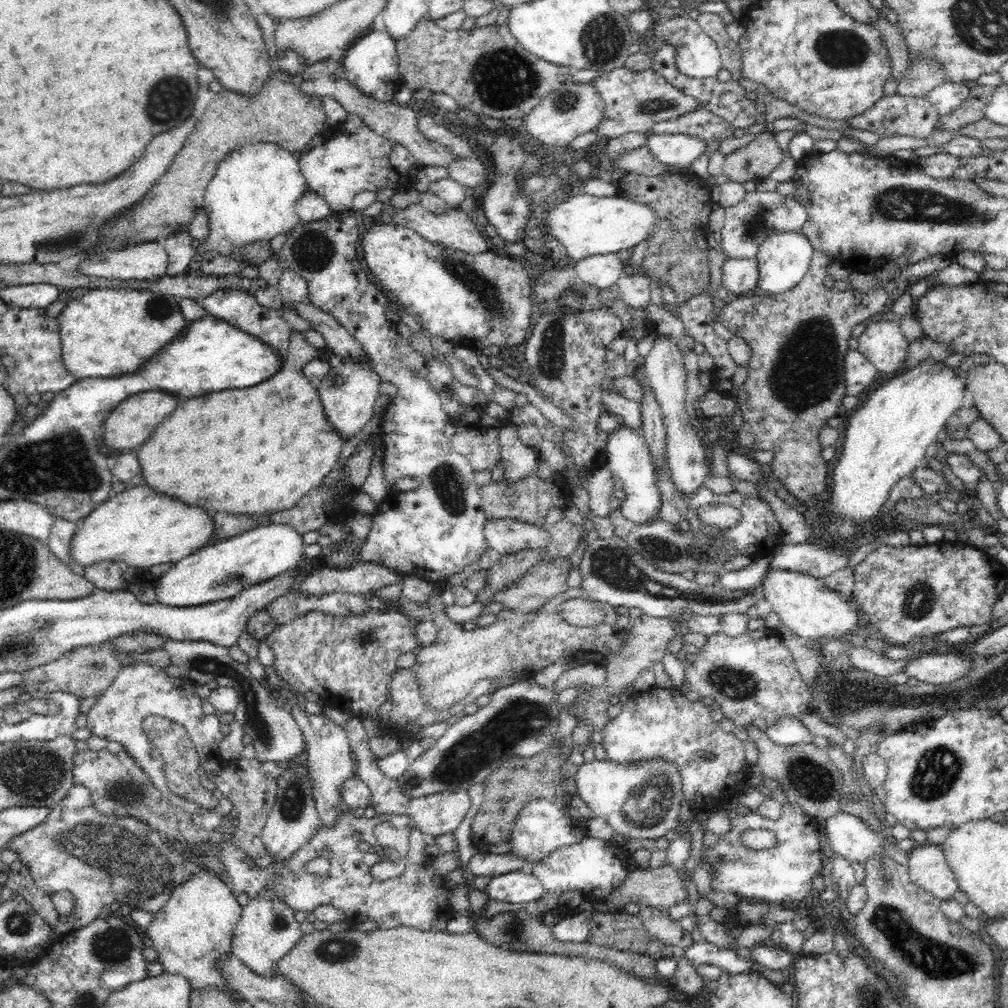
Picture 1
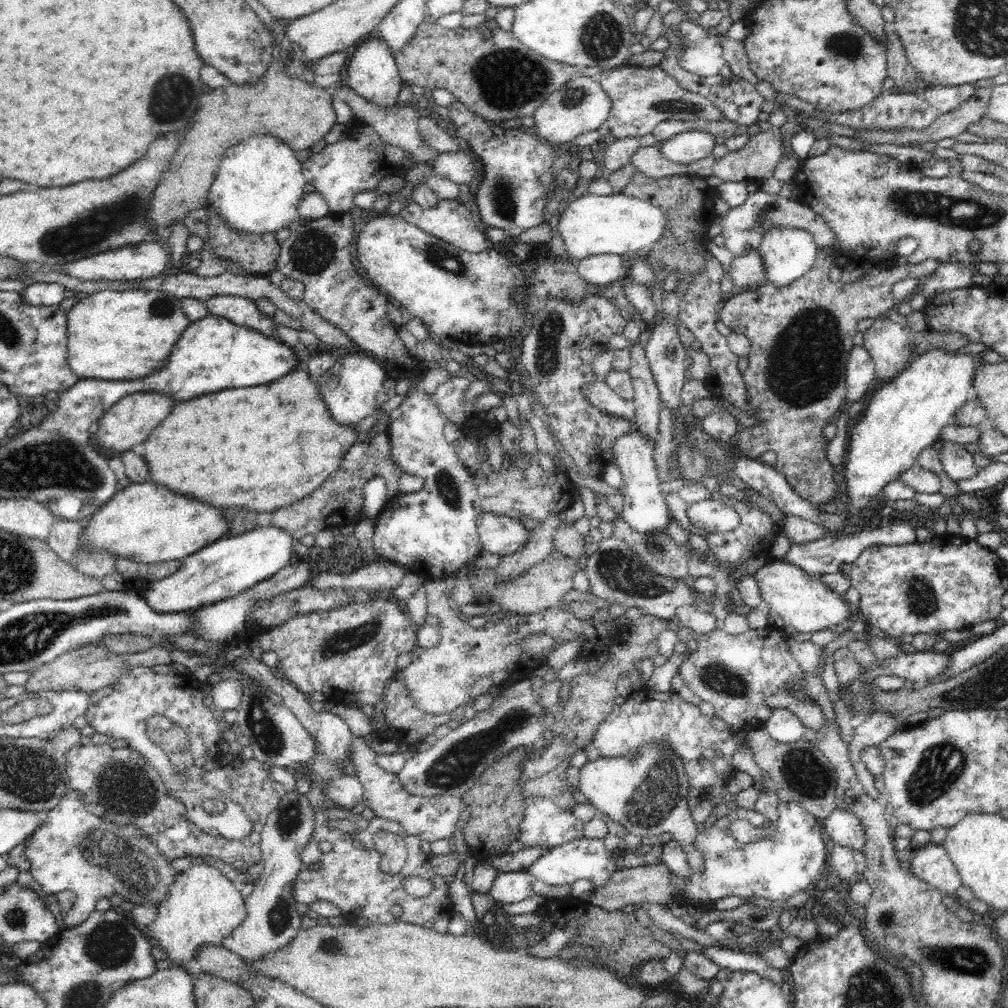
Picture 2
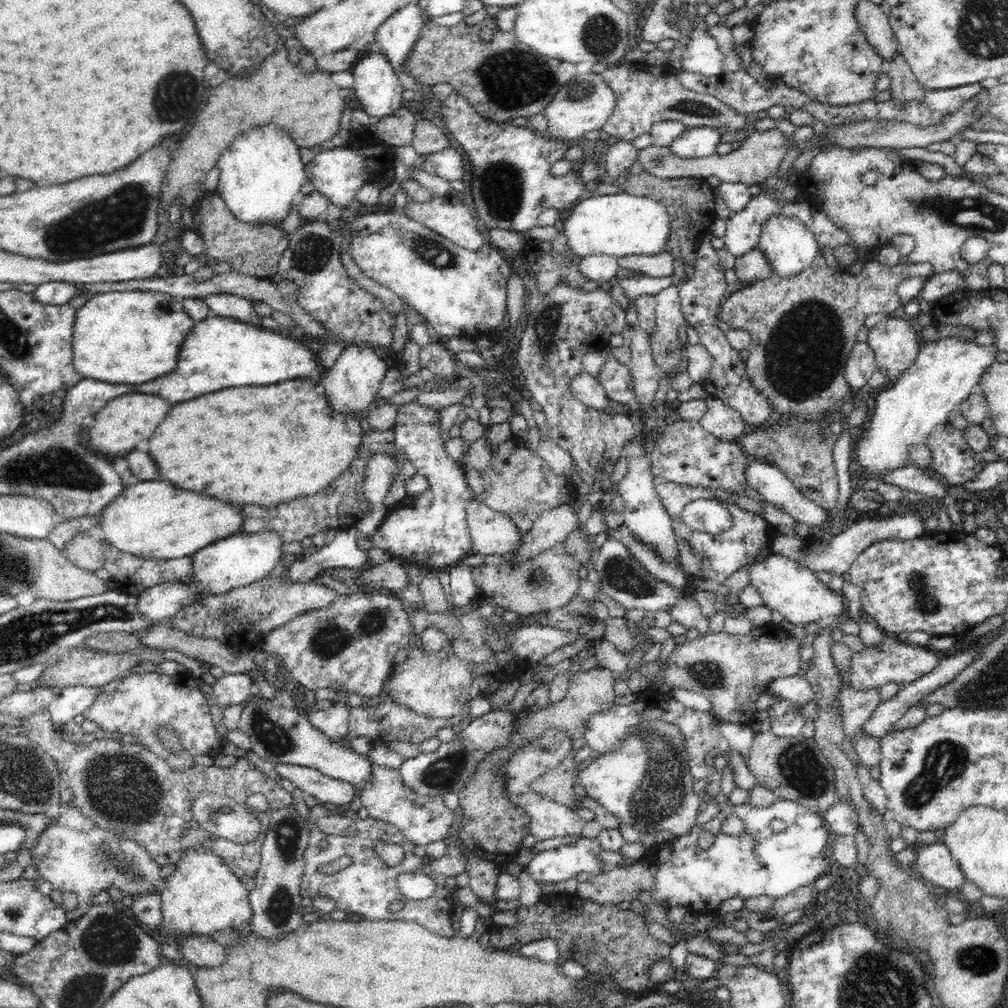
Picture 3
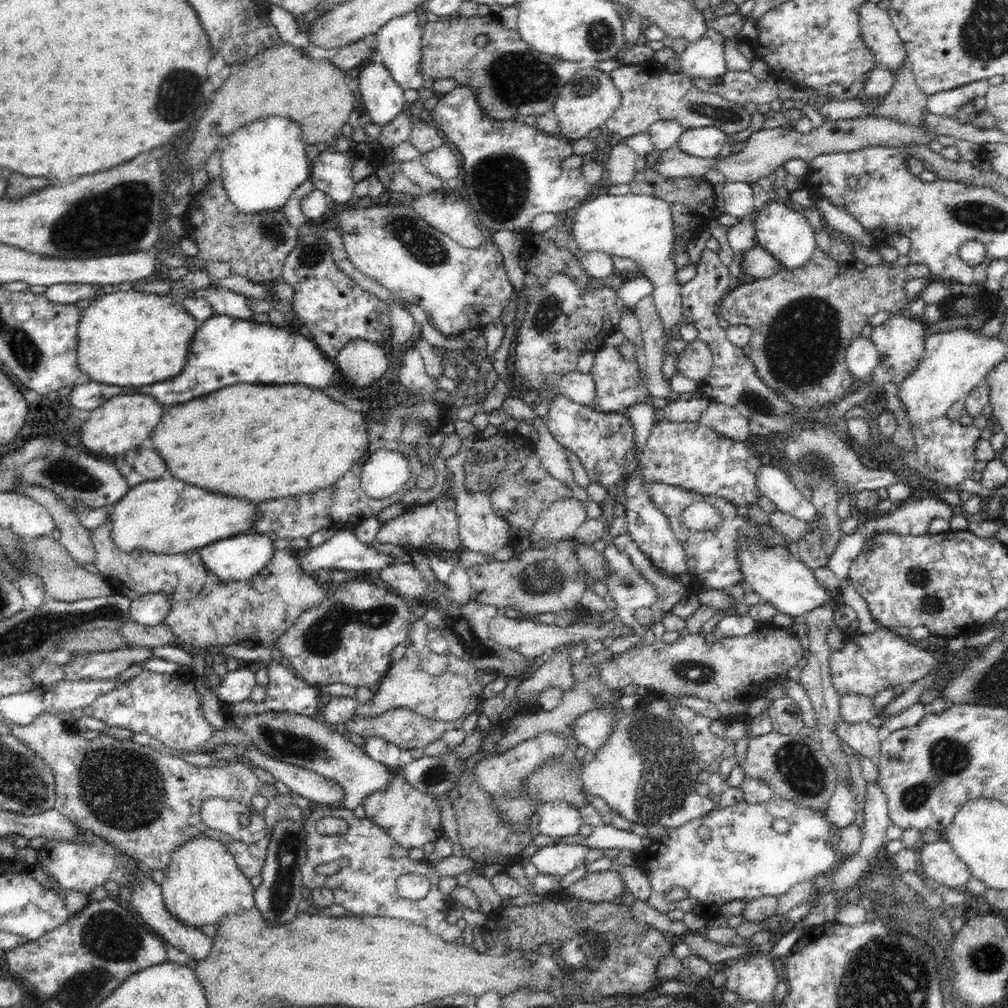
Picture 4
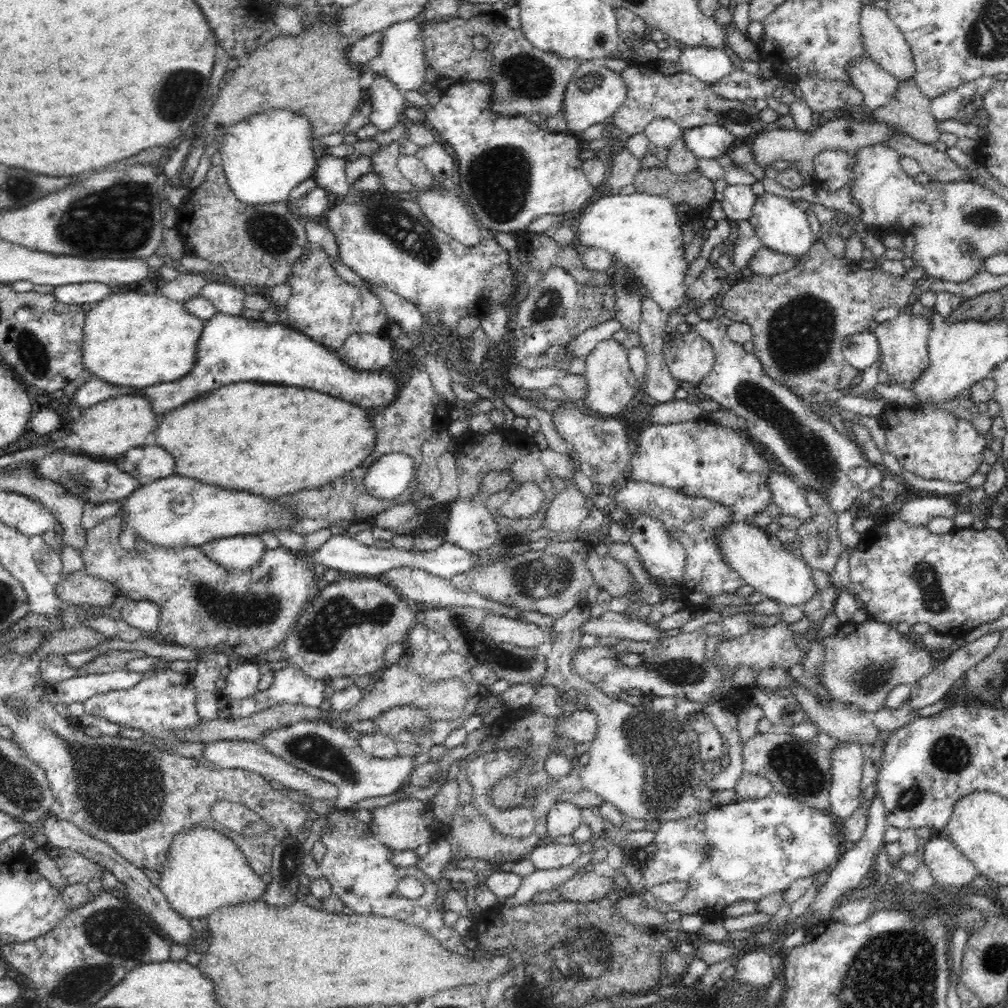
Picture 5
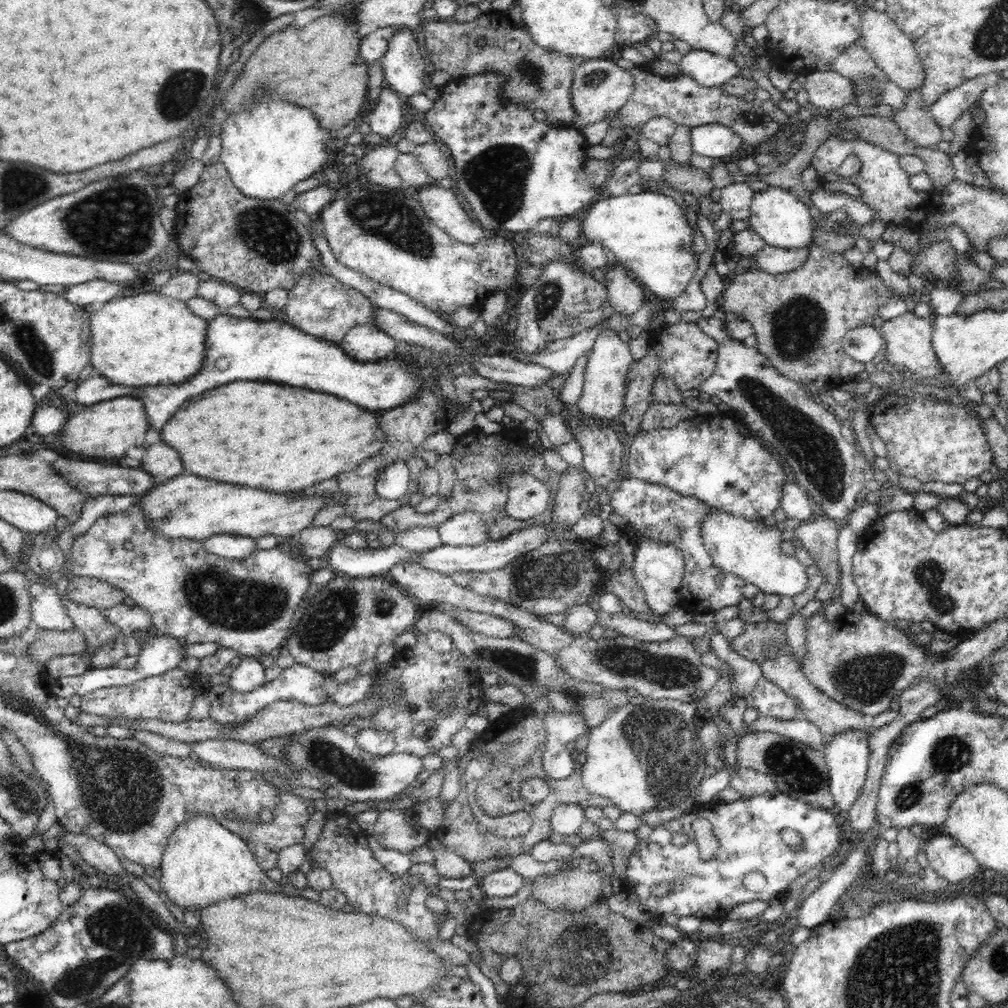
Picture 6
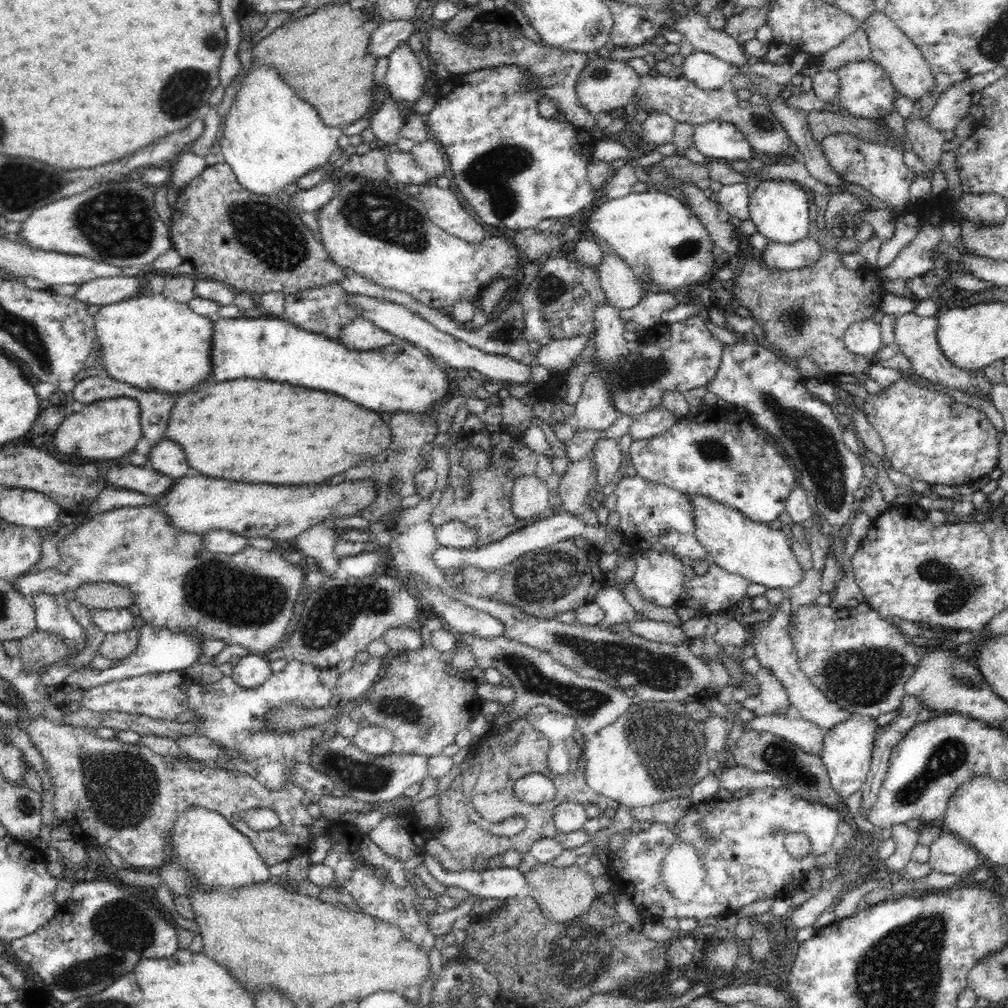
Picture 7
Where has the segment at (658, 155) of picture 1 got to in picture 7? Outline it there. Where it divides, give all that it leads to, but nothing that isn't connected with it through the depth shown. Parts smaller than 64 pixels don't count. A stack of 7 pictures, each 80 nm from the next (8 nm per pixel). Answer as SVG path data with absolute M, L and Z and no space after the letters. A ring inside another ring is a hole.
M719 120L695 125L693 146L711 160L731 162L752 158L752 146L744 133L729 122Z

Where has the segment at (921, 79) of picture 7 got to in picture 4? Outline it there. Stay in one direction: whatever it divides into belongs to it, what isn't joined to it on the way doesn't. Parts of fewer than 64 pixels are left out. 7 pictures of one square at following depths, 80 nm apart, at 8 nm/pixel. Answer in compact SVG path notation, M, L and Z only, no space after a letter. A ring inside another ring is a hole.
M866 1L859 11L861 36L874 54L878 63L886 65L891 72L906 66L904 43L892 25L889 12L878 8L878 4Z

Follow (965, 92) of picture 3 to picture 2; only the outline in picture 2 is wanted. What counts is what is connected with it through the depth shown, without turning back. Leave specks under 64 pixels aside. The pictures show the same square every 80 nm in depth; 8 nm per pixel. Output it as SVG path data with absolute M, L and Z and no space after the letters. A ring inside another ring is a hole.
M933 85L924 92L924 95L941 115L956 110L974 94L974 91L974 85Z

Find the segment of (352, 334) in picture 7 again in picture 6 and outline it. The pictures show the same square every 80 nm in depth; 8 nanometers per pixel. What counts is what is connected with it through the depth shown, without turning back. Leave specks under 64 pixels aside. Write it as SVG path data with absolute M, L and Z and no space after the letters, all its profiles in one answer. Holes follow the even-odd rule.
M362 324L350 328L340 346L350 358L358 362L374 362L388 358L401 345L376 324Z

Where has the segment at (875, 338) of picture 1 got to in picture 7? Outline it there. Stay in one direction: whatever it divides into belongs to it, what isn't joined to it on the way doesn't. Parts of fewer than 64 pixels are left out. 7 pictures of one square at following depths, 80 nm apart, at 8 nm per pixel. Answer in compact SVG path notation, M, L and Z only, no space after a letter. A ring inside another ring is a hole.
M908 313L896 317L893 327L895 336L894 343L898 347L898 350L900 350L900 354L908 358L912 365L913 372L915 372L917 376L944 386L957 388L966 394L976 395L984 400L990 400L990 398L981 396L978 387L970 386L970 378L972 375L975 375L974 372L968 372L963 368L954 366L940 350L937 341L938 317L936 314L930 317L920 317L916 315L916 313Z

